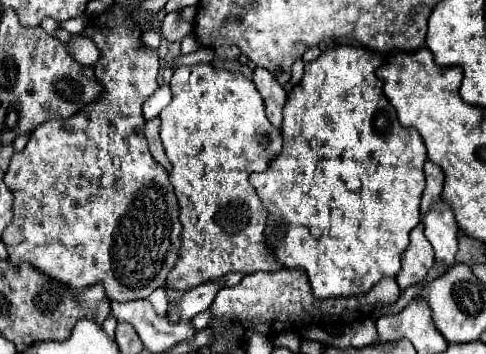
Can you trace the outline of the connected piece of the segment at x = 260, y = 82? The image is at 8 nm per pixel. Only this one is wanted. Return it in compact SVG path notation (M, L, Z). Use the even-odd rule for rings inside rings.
M256 67L254 69L254 85L258 89L258 93L264 99L264 107L266 107L266 117L270 119L270 123L274 127L282 125L282 109L286 103L286 91L284 87L270 75L270 71Z

